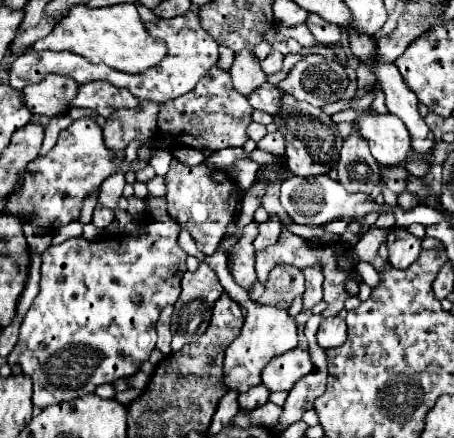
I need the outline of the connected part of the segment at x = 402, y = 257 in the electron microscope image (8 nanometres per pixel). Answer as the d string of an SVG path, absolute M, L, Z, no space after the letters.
M394 227L388 233L388 249L390 249L390 263L396 269L408 269L418 259L420 253L420 239L410 235L406 229Z

